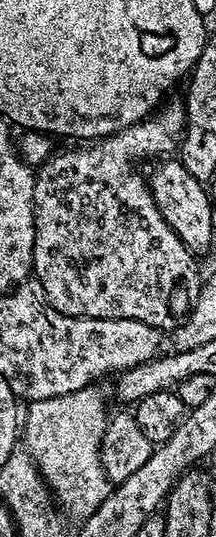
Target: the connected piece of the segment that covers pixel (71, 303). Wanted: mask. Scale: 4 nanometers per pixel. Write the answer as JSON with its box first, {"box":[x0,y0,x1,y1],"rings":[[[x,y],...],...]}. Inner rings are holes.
{"box":[31,127,196,333],"rings":[[[132,127],[124,131],[117,131],[113,135],[100,138],[92,147],[83,147],[80,151],[63,151],[52,154],[46,163],[34,172],[31,185],[31,210],[35,217],[35,253],[33,256],[33,275],[45,289],[47,299],[57,309],[66,315],[80,315],[82,319],[132,319],[141,321],[150,327],[158,327],[160,332],[171,333],[188,316],[188,310],[196,296],[196,288],[191,288],[191,283],[183,279],[195,271],[192,252],[188,251],[179,239],[178,233],[167,224],[156,211],[155,202],[151,196],[148,184],[135,175],[131,168],[134,159],[143,159],[146,155],[159,157],[164,152],[159,147],[159,139],[153,139],[151,131],[135,131]]]}

